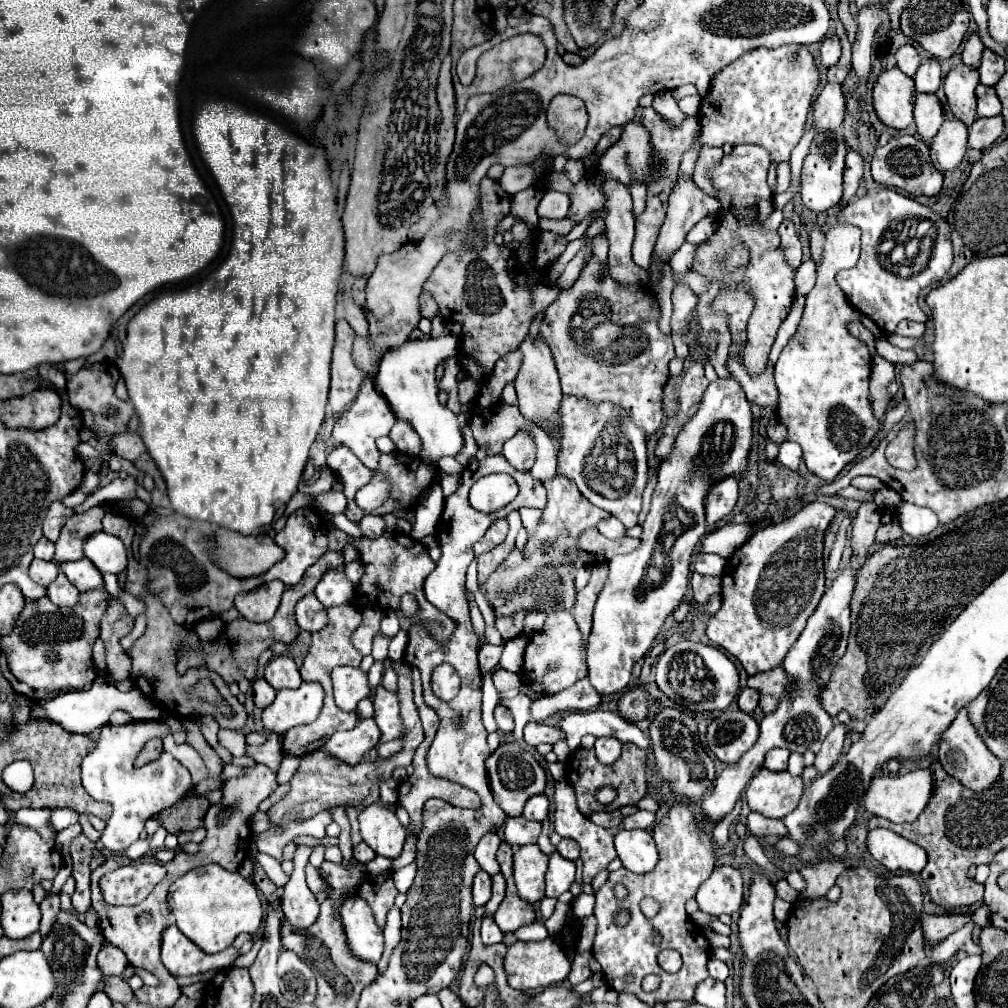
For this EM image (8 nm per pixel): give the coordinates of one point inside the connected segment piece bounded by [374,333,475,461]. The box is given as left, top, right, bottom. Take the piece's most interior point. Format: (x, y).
(406, 378)

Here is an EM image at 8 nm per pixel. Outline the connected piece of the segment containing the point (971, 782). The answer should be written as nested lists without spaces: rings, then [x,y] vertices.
[[[966,709],[958,711],[952,725],[942,733],[940,745],[938,745],[938,759],[948,775],[956,777],[960,783],[964,783],[964,787],[974,789],[974,791],[986,791],[988,787],[992,787],[1002,767],[1002,763],[990,753],[990,749],[984,745],[984,741],[976,733],[972,721],[968,719]]]

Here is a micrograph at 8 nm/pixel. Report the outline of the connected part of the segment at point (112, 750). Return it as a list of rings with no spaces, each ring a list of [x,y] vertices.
[[[132,721],[126,725],[104,725],[100,729],[96,747],[82,761],[82,785],[92,797],[106,797],[114,811],[106,829],[100,835],[100,843],[110,853],[124,853],[134,841],[138,841],[144,825],[154,815],[172,807],[184,791],[190,787],[190,771],[176,761],[170,753],[162,753],[156,761],[136,767],[134,761],[142,747],[158,737],[170,735],[166,721]]]

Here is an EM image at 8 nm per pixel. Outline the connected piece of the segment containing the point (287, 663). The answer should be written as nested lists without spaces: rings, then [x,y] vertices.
[[[274,657],[266,669],[264,669],[264,679],[276,689],[298,689],[302,679],[298,673],[298,667],[292,657]]]

